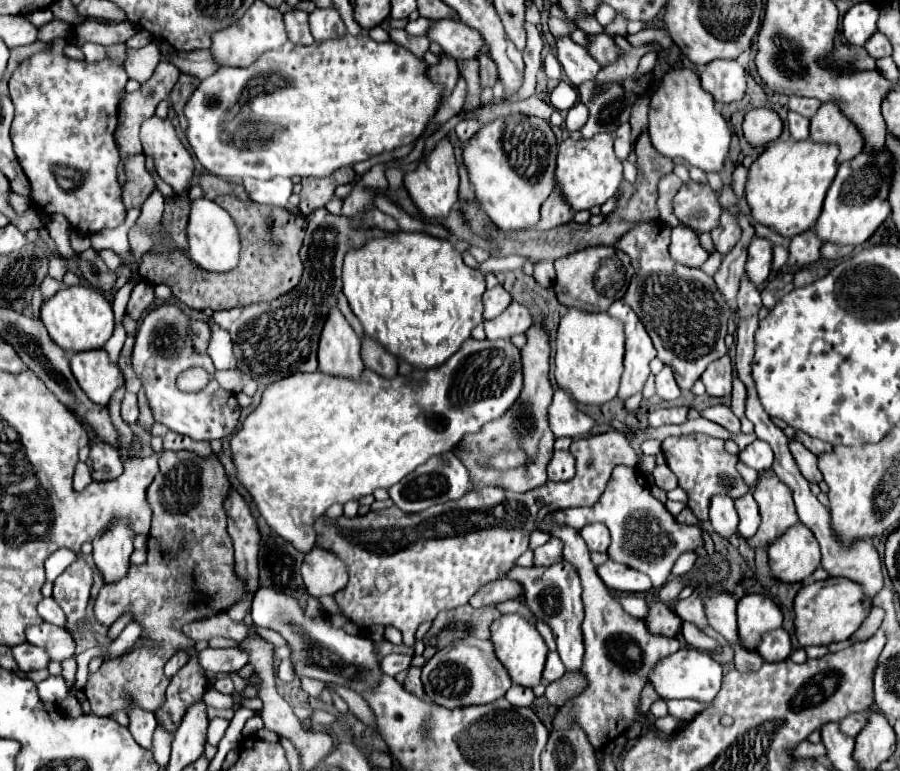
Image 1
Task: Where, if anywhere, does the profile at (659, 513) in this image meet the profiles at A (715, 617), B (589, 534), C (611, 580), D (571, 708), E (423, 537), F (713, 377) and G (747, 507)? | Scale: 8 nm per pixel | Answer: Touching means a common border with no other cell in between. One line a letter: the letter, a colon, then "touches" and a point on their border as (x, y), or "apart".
A: apart
B: touches (606, 528)
C: touches (632, 568)
D: touches (563, 525)
E: touches (591, 504)
F: apart
G: apart

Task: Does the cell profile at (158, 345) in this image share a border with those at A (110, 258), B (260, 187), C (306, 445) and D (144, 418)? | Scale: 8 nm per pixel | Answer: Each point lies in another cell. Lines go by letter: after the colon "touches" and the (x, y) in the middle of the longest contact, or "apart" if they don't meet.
A: apart
B: apart
C: touches (238, 424)
D: touches (148, 403)

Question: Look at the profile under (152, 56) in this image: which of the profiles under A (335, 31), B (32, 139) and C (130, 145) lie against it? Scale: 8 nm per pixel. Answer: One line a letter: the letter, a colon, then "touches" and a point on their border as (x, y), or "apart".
A: apart
B: touches (125, 63)
C: touches (152, 73)

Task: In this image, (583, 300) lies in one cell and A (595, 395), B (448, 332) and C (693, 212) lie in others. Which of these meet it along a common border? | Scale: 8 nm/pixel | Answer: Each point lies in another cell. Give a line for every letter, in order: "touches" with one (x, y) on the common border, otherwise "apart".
A: touches (587, 310)
B: apart
C: apart

